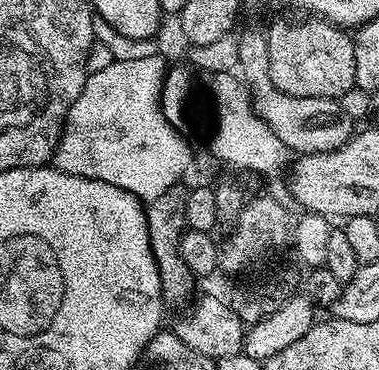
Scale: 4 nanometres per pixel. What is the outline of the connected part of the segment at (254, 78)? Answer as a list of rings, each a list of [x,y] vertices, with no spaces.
[[[243,28],[240,29],[237,36],[237,45],[239,46],[237,68],[239,69],[239,75],[249,89],[254,110],[259,114],[259,118],[263,118],[263,122],[267,122],[267,126],[271,126],[271,130],[275,130],[279,142],[283,142],[286,149],[293,154],[330,152],[345,145],[350,136],[354,135],[355,127],[353,128],[352,118],[340,108],[340,103],[337,100],[328,100],[327,98],[311,98],[307,102],[303,98],[283,94],[283,90],[279,90],[279,86],[275,86],[271,82],[271,58],[267,54],[266,33],[262,29],[260,32],[257,28]]]

